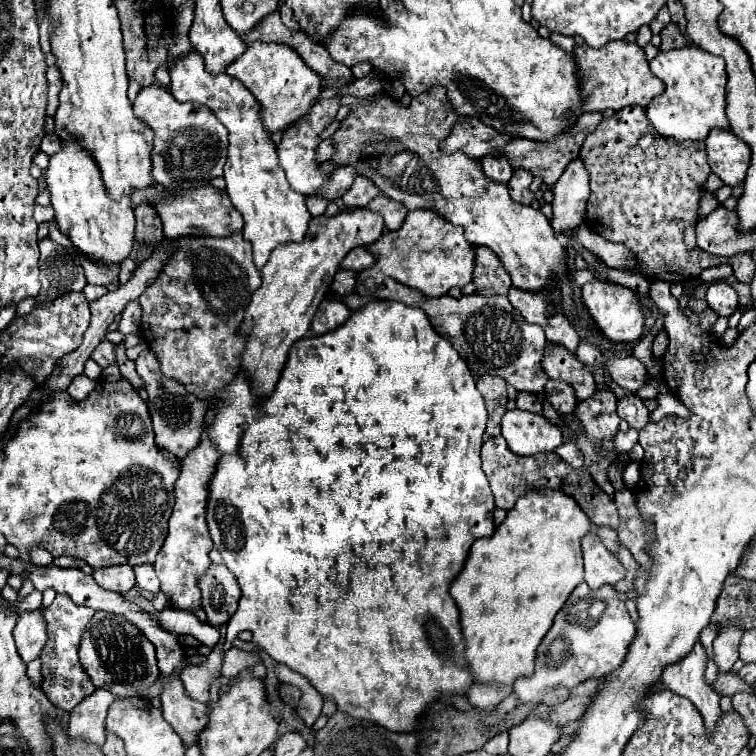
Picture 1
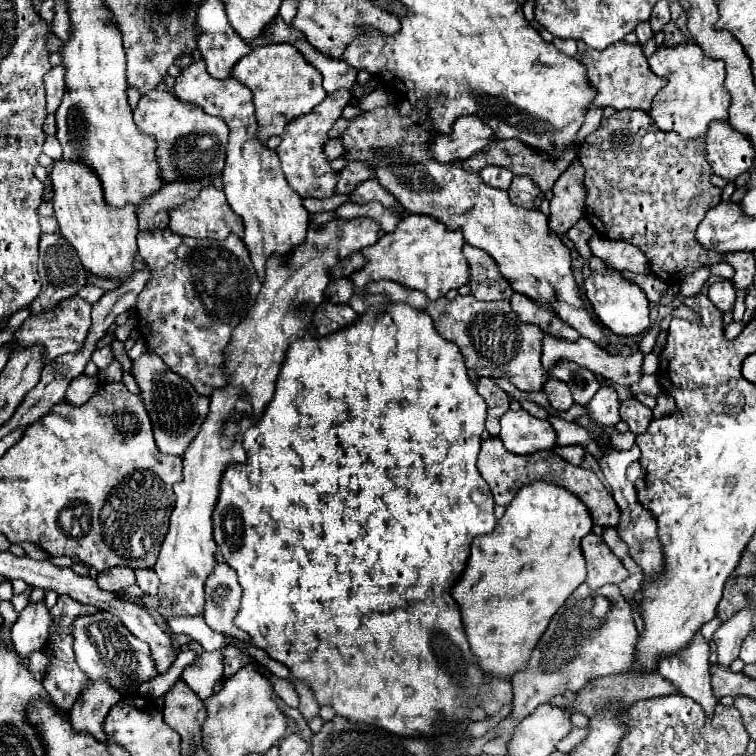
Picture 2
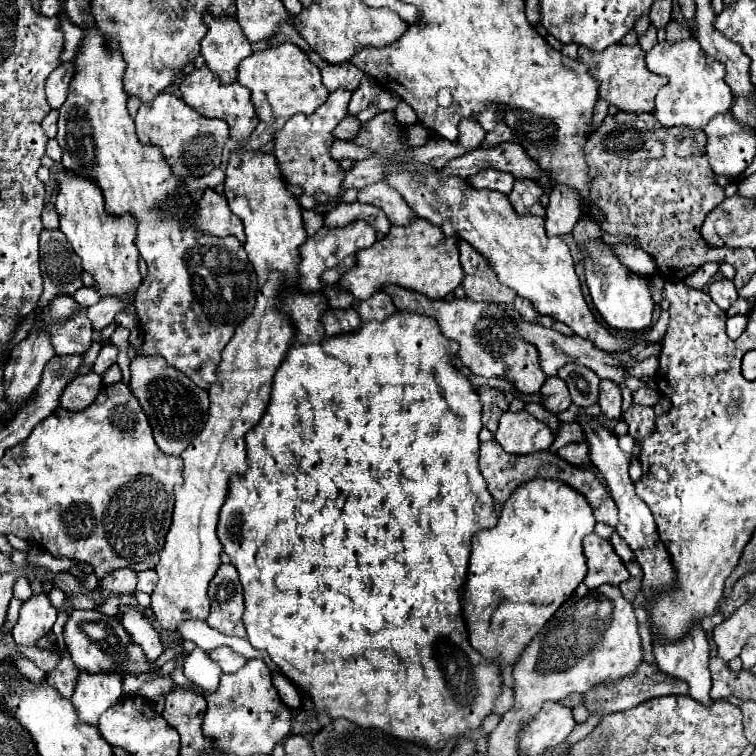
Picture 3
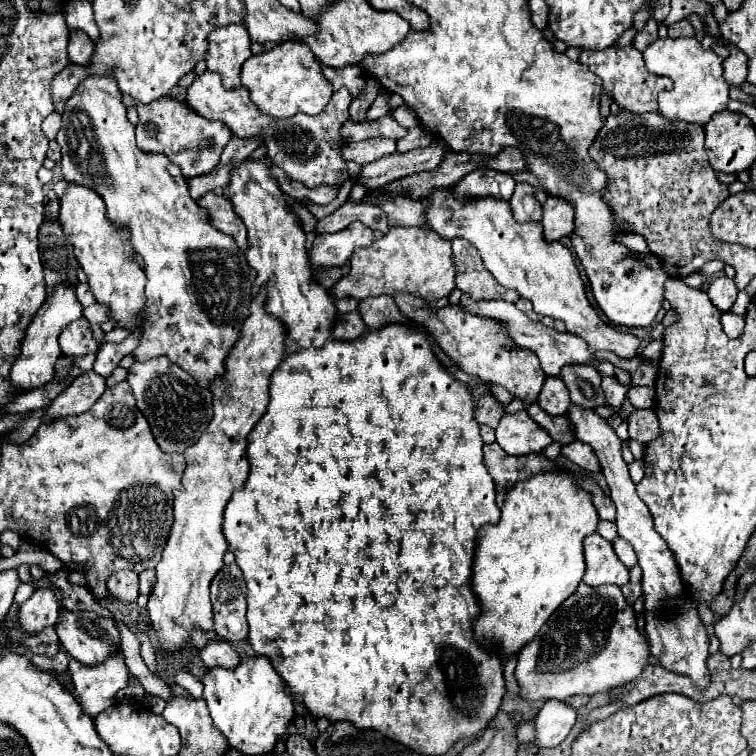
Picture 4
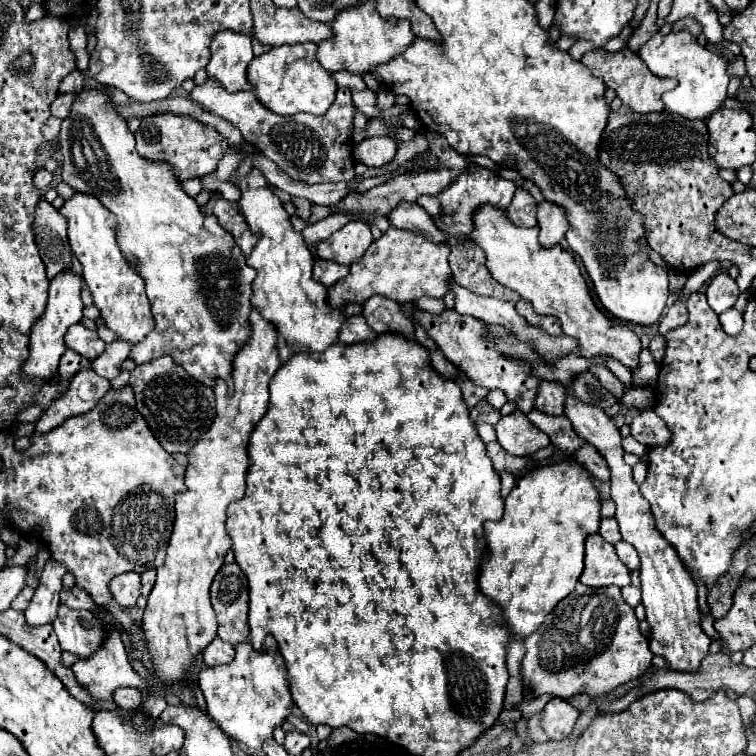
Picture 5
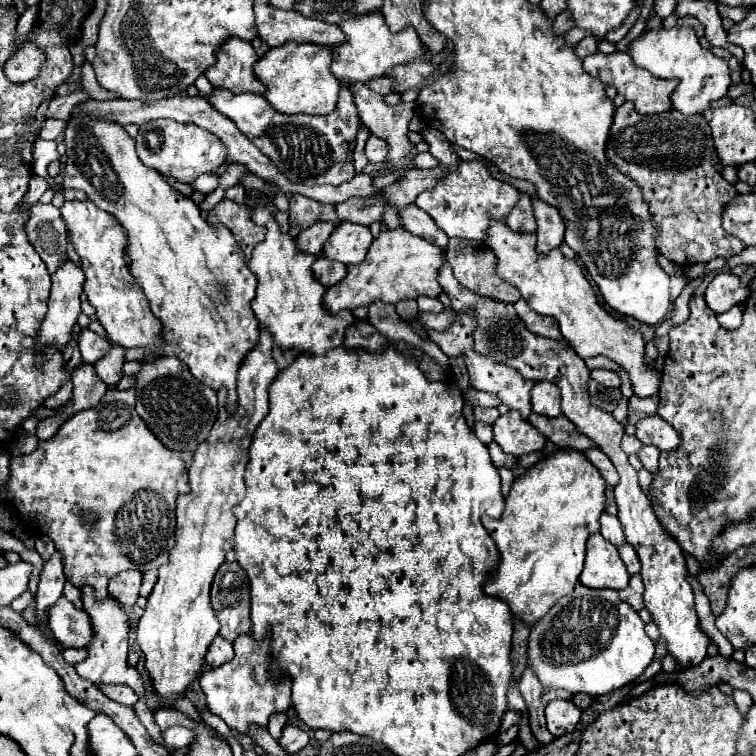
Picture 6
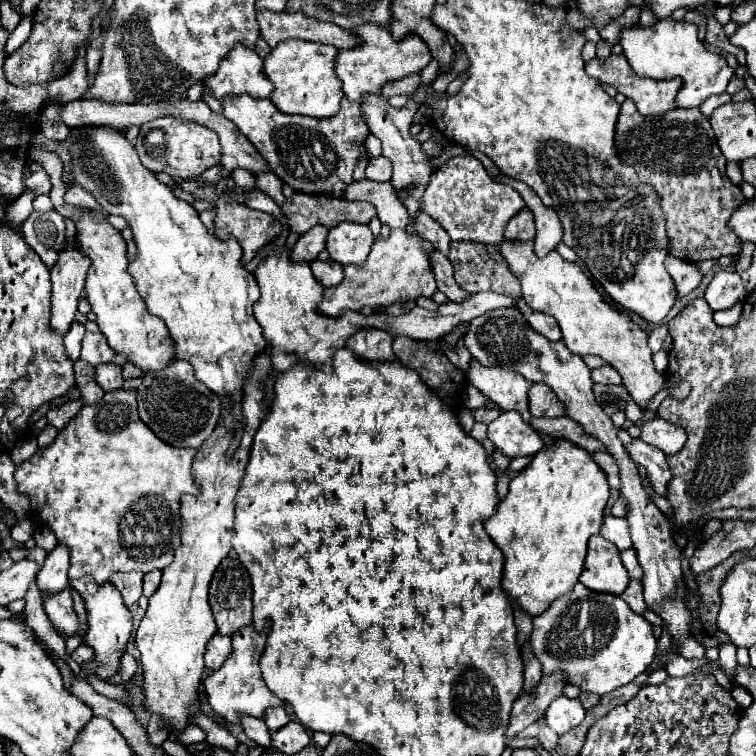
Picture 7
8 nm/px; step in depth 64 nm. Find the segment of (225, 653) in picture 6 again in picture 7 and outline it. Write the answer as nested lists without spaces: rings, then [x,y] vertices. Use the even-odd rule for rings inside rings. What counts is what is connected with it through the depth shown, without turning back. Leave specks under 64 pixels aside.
[[[214,634],[212,640],[206,644],[206,666],[216,670],[220,668],[226,658],[232,654],[232,640],[228,636],[222,636],[222,634]]]

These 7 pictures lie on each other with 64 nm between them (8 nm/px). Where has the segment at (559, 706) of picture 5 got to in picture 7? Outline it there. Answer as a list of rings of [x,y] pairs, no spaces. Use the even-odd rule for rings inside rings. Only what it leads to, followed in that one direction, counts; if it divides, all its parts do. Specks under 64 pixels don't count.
[[[558,696],[546,710],[546,722],[556,734],[566,734],[584,720],[584,714],[586,710],[582,708],[580,700]]]

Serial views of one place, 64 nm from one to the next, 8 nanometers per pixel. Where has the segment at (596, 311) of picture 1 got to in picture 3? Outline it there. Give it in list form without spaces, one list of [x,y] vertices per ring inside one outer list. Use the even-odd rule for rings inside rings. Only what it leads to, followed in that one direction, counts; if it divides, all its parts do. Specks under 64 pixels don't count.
[[[588,240],[586,248],[588,248],[588,256],[584,260],[586,284],[590,290],[592,302],[600,312],[600,316],[606,320],[606,324],[614,330],[628,330],[628,332],[640,332],[650,328],[654,302],[650,298],[648,278],[626,270],[618,262],[618,258],[612,254],[612,250],[606,244],[600,244],[600,240]]]

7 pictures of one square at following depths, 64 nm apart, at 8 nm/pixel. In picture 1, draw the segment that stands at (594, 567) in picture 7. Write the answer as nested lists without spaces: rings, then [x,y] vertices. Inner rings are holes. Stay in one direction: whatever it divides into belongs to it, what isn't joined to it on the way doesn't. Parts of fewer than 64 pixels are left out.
[[[588,532],[582,538],[582,554],[586,568],[586,584],[596,590],[604,584],[616,584],[624,578],[624,566],[620,560],[600,542],[594,532]]]

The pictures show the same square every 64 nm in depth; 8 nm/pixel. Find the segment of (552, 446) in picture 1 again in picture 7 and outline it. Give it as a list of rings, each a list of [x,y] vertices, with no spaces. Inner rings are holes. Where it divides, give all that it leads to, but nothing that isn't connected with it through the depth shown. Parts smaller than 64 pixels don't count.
[[[516,410],[502,412],[494,422],[490,422],[488,438],[502,454],[510,458],[534,456],[544,448],[542,436],[530,424],[526,424]]]

